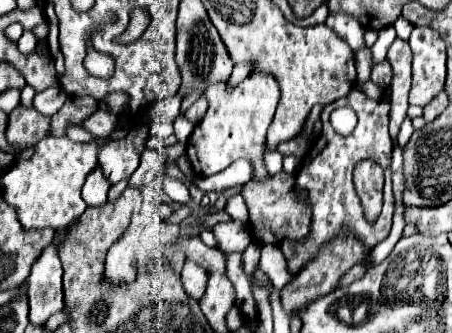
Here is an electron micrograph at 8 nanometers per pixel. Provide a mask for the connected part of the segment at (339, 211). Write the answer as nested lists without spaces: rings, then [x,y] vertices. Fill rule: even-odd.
[[[353,88],[345,100],[341,98],[337,102],[325,106],[325,110],[321,114],[323,132],[317,138],[317,142],[311,146],[311,150],[307,152],[307,158],[303,160],[303,166],[297,172],[297,190],[309,192],[309,206],[313,210],[311,234],[309,234],[309,238],[305,238],[305,242],[283,242],[281,244],[283,252],[291,250],[291,254],[285,254],[289,270],[299,272],[301,266],[305,266],[305,262],[309,262],[309,258],[313,258],[313,254],[317,254],[321,244],[327,242],[329,238],[333,238],[333,234],[337,234],[337,230],[341,230],[341,226],[353,226],[353,230],[357,230],[357,234],[361,234],[361,238],[365,238],[365,246],[375,246],[389,236],[391,216],[393,216],[393,192],[391,192],[391,168],[389,168],[393,142],[387,140],[389,110],[391,110],[389,98],[371,100],[357,88]],[[343,104],[353,108],[359,116],[359,122],[349,136],[339,136],[331,128],[331,122],[329,122],[329,114],[333,112],[333,108],[339,108]],[[361,160],[375,160],[385,172],[385,202],[383,202],[383,212],[379,214],[379,218],[375,222],[365,220],[359,196],[353,186],[355,168],[351,168],[349,164],[351,162],[359,164]]]

